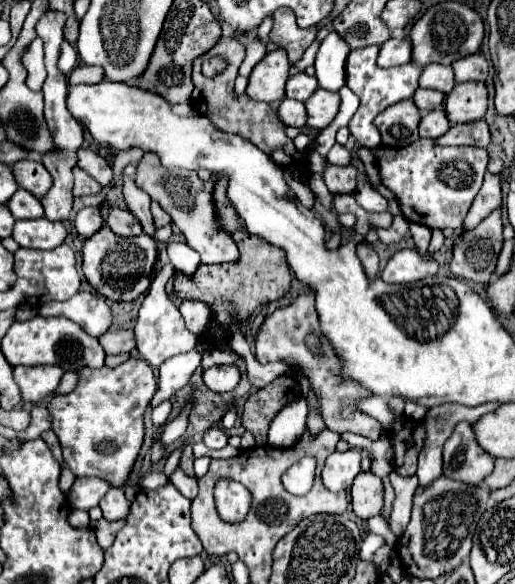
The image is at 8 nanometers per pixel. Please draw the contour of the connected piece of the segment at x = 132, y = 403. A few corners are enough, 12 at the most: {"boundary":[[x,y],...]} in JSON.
{"boundary":[[131,356],[49,402],[65,466],[127,486],[157,380]]}

